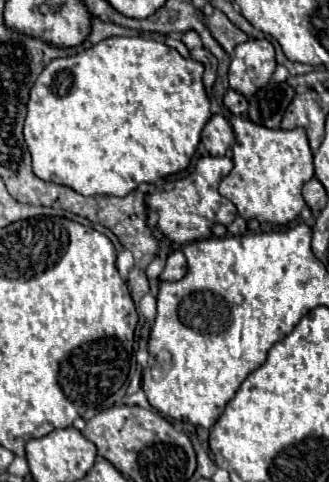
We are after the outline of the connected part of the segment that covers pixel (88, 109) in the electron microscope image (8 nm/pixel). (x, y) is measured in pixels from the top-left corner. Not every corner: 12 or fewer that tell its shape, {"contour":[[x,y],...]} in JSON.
{"contour":[[112,36],[52,60],[34,174],[126,196],[184,170],[212,116],[200,62]]}

